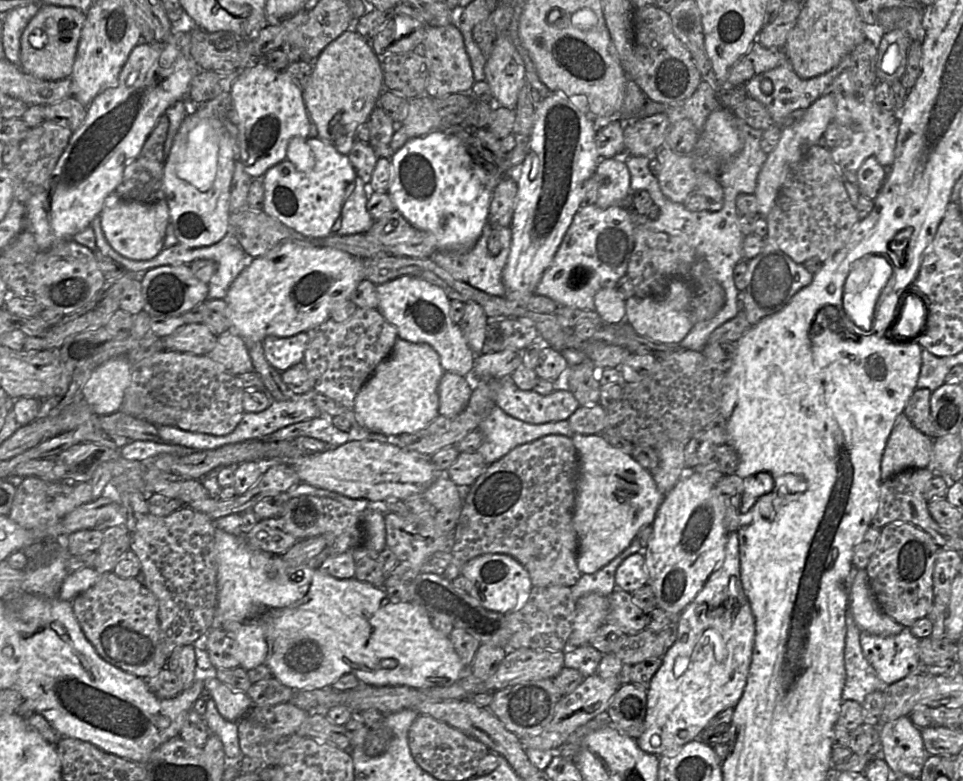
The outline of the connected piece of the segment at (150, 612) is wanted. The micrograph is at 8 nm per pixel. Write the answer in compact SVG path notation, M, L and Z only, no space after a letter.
M103 573L93 586L72 600L72 608L85 637L109 664L142 679L156 676L167 666L159 635L158 601L135 578Z

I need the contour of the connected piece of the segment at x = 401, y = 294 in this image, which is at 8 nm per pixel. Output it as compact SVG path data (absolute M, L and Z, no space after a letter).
M400 276L376 285L378 310L397 330L397 335L412 343L426 343L439 355L445 372L471 376L475 354L468 347L460 327L450 317L450 299L444 290L425 280Z

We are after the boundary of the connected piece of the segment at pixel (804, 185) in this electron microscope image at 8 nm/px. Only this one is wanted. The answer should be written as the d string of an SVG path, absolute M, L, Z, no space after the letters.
M818 144L809 145L804 149L801 159L787 171L775 203L765 217L767 238L798 264L812 258L822 263L828 261L847 244L853 229L860 221L845 189L844 175L833 162L830 151Z

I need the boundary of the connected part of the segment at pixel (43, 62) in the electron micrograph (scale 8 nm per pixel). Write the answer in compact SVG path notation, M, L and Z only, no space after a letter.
M41 5L22 33L20 68L43 80L57 81L70 78L85 20L86 12L75 8Z

